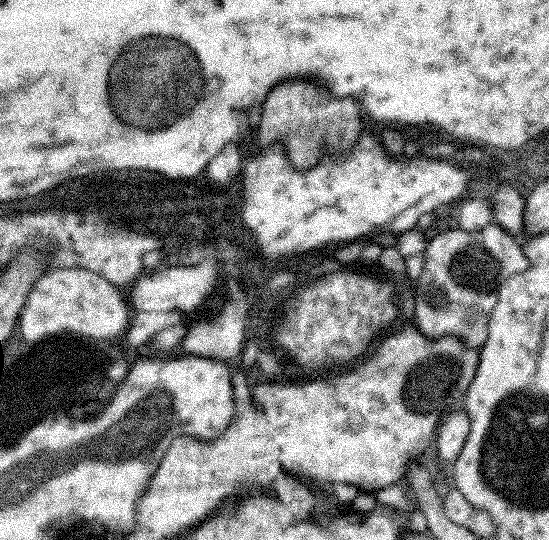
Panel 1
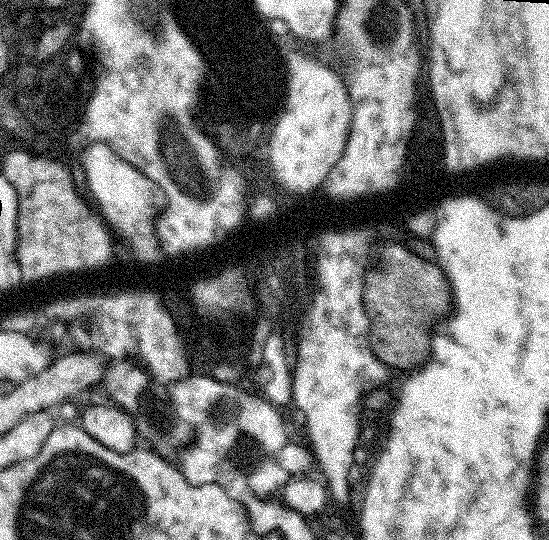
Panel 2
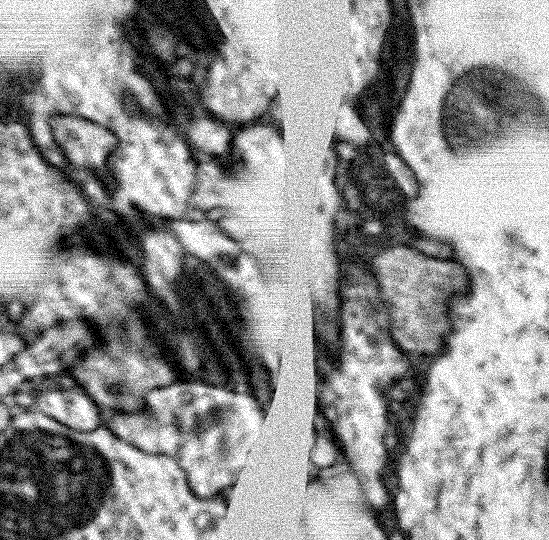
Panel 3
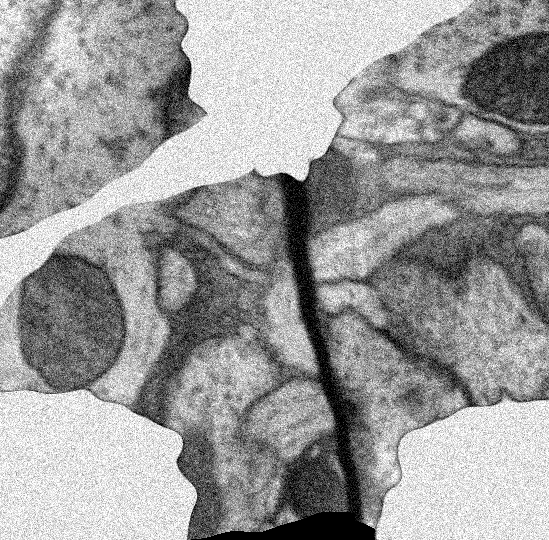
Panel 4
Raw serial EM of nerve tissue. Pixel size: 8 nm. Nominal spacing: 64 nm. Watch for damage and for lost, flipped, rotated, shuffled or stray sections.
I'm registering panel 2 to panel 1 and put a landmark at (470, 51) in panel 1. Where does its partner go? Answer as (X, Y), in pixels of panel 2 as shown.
(462, 497)

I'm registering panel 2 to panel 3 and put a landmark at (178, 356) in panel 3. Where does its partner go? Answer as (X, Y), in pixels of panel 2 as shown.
(177, 338)

